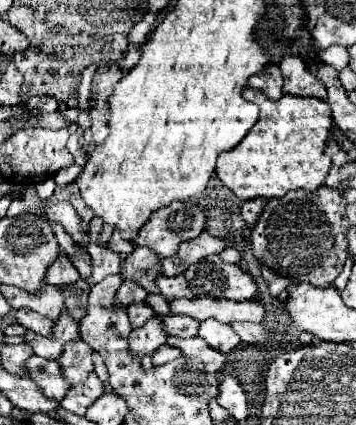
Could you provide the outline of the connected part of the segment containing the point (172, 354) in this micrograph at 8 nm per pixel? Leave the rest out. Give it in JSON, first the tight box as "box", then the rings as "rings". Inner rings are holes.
{"box":[153,345,181,367],"rings":[[[161,345],[161,347],[155,351],[155,355],[153,355],[153,365],[155,365],[155,367],[157,367],[157,365],[165,365],[167,361],[177,359],[179,355],[181,355],[179,349],[169,347],[169,345]]]}

